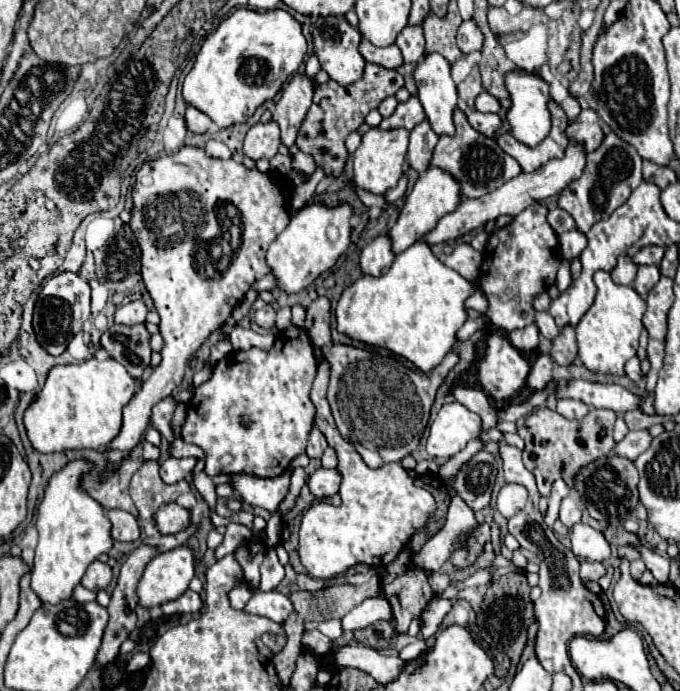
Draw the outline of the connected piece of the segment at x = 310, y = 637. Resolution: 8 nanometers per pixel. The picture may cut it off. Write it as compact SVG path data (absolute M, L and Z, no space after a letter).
M318 629L306 631L302 637L302 645L316 655L326 655L332 649L332 641L326 635L322 635Z

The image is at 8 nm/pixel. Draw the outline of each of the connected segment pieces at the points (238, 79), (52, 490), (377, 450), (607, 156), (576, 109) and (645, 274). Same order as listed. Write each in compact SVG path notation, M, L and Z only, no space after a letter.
M236 9L206 37L192 71L182 83L182 97L186 105L208 115L220 129L246 123L266 99L280 91L284 81L300 67L304 55L302 27L288 11Z
M74 459L66 463L50 477L44 489L44 497L38 505L38 545L32 565L32 589L44 603L56 605L64 599L70 599L86 567L96 561L98 555L112 549L112 525L106 517L106 509L82 489L82 477L90 471L92 463L86 459Z
M330 343L320 351L332 365L328 403L338 421L340 433L356 447L364 463L372 469L400 461L418 447L428 425L434 395L458 361L454 353L448 353L440 367L422 373L412 369L406 359L388 351L382 353L380 349L370 349L368 353L368 349Z
M610 133L604 137L602 145L588 153L588 163L586 163L586 171L580 179L572 181L560 195L558 207L566 209L576 225L580 233L588 233L590 227L602 219L608 219L608 215L612 215L620 205L626 203L626 199L630 197L630 193L642 183L642 159L638 155L638 151L624 143L618 135Z
M568 95L568 97L562 101L560 107L564 109L564 113L566 113L566 117L568 117L568 123L574 123L574 121L578 119L578 115L580 115L580 105L578 105L576 97L570 97L570 95Z
M644 265L644 267L638 267L638 275L636 275L636 281L634 281L634 289L638 291L640 297L646 297L648 291L658 283L660 279L660 271L656 265Z

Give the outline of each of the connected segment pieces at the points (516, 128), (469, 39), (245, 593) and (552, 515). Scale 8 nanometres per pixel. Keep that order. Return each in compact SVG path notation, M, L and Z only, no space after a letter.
M522 69L510 71L508 75L504 75L504 87L510 95L510 109L506 111L506 121L510 125L508 133L518 141L524 143L528 147L536 147L550 131L550 111L548 111L548 101L552 101L550 95L550 83L544 81L540 75L536 73L528 73Z
M474 19L462 21L462 25L458 29L458 47L464 55L472 53L472 51L480 51L482 49L482 39L484 39L482 31L478 29Z
M244 583L244 585L236 587L236 589L230 593L230 603L232 603L236 609L242 609L242 607L248 603L250 597L252 597L252 589Z
M556 479L556 483L552 485L552 491L550 491L550 499L548 499L548 515L546 515L546 525L552 525L558 517L558 507L560 507L560 501L570 493L570 487L562 481L562 479Z

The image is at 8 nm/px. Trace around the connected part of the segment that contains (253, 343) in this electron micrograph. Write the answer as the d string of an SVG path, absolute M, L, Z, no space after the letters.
M236 325L236 327L230 331L230 343L232 343L232 347L234 347L236 351L238 351L238 349L246 351L246 349L250 349L250 347L260 347L260 349L268 351L268 349L272 347L272 343L274 343L274 335L272 335L272 333L256 333L256 331L248 329L248 327Z

